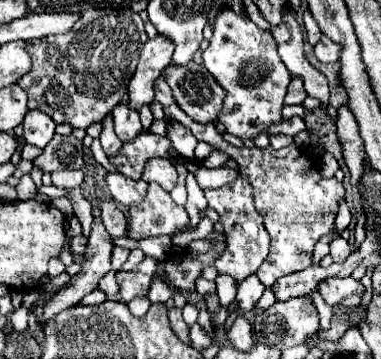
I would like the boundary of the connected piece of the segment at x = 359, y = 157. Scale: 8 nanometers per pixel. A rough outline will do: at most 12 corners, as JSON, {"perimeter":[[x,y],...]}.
{"perimeter":[[340,106],[336,126],[356,186],[362,178],[364,142],[348,106]]}

